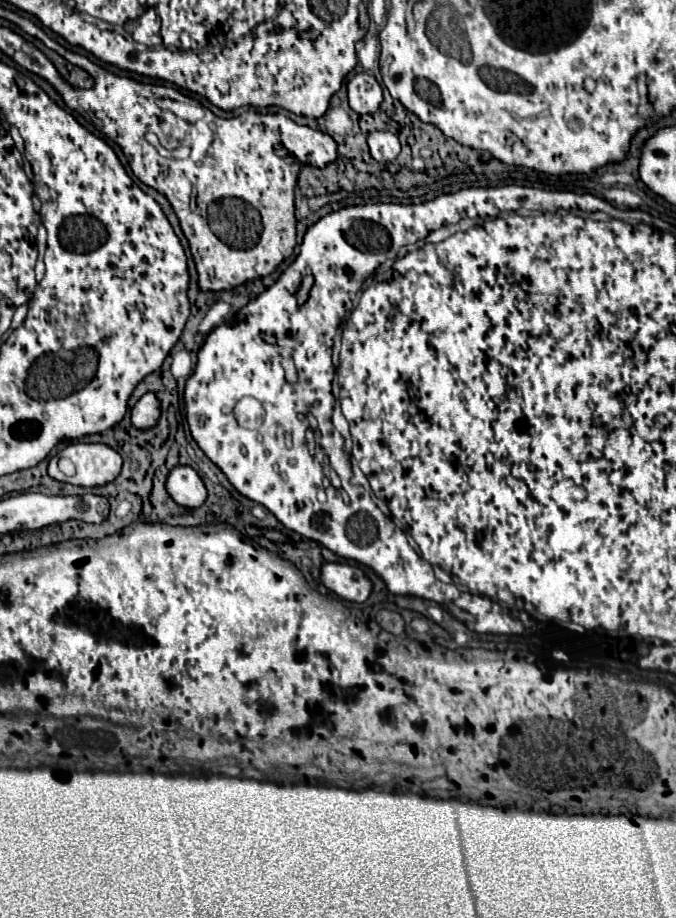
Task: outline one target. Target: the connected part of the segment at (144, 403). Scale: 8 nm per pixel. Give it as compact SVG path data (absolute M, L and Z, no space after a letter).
M146 393L132 409L132 423L138 429L148 429L152 425L156 425L160 417L160 409L158 409L158 401L152 393Z

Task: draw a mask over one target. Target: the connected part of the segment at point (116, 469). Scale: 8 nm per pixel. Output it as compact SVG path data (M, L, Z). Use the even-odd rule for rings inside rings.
M72 443L50 459L48 475L56 481L64 481L64 483L72 483L72 485L96 487L96 485L106 485L106 483L114 481L120 475L120 469L122 469L122 457L108 445ZM60 457L68 457L74 463L74 467L76 467L74 477L66 477L58 469Z

